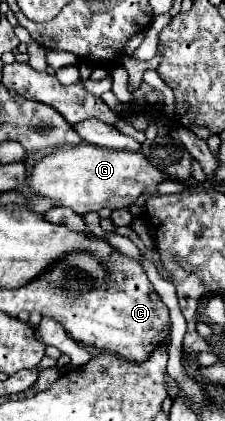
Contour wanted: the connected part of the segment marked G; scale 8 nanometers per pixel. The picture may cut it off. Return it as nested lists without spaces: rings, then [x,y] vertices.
[[[77,144],[61,146],[37,160],[29,174],[29,188],[39,196],[51,198],[57,206],[69,206],[77,214],[87,214],[105,206],[111,210],[131,206],[145,188],[153,190],[165,178],[141,152],[117,152],[93,144]]]

